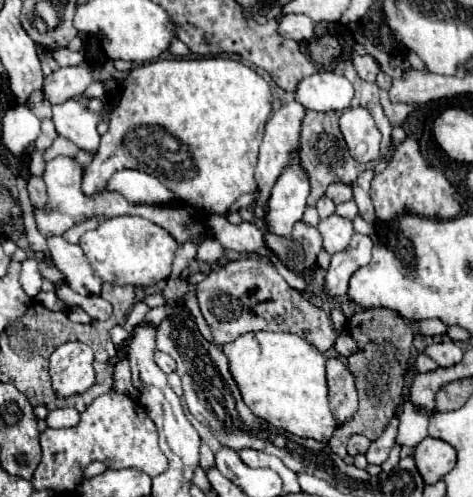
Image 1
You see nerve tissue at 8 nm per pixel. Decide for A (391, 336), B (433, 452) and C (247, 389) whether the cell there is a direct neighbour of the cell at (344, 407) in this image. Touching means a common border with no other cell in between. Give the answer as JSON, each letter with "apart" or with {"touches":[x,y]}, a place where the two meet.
{"A":{"touches":[356,393]},"B":"apart","C":{"touches":[327,396]}}

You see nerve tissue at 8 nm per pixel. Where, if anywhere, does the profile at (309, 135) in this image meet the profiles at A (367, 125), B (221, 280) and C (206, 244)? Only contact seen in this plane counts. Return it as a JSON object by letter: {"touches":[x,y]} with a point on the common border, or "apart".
{"A":{"touches":[345,142]},"B":"apart","C":"apart"}

